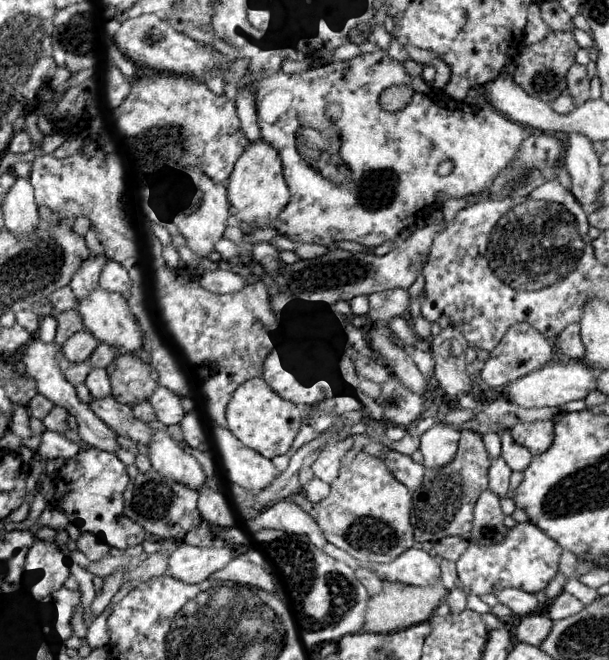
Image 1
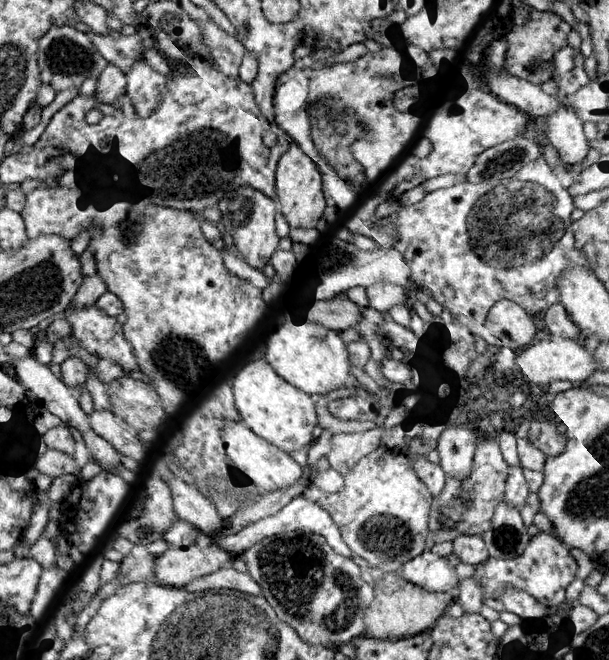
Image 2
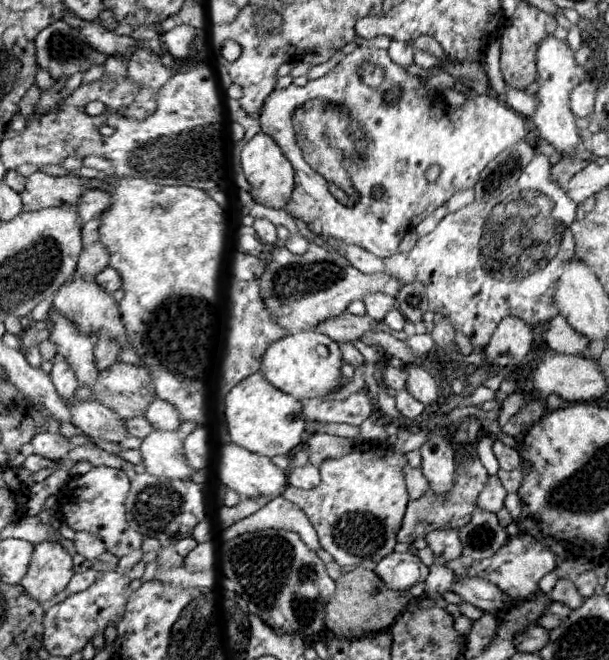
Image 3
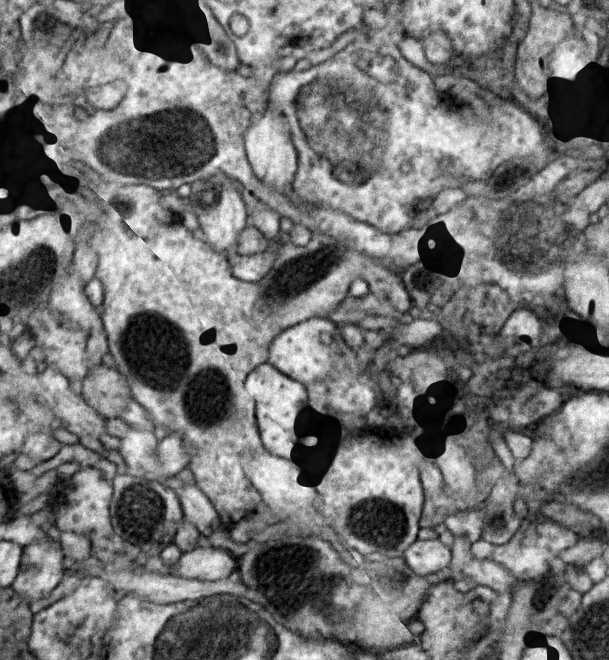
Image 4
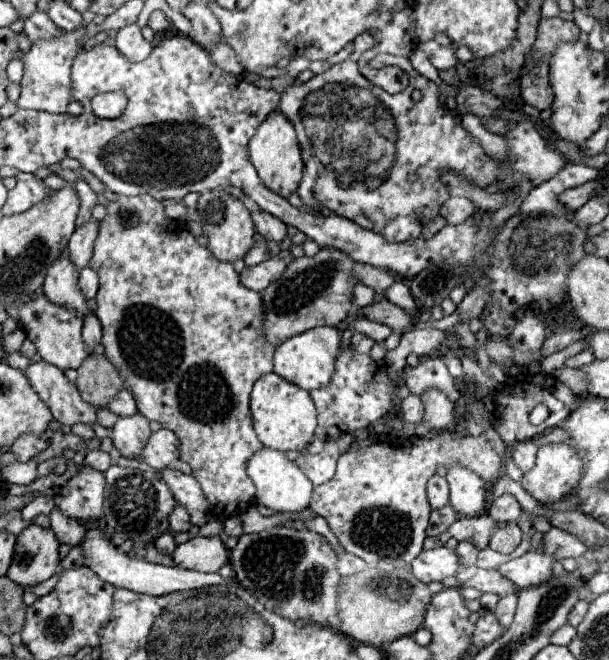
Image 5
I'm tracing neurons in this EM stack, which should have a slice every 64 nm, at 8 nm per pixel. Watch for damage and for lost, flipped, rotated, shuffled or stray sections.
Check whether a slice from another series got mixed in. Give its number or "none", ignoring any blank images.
none

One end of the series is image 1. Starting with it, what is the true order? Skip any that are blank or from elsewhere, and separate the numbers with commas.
1, 2, 3, 4, 5

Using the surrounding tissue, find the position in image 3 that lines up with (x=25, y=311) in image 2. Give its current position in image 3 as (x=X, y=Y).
(x=20, y=295)

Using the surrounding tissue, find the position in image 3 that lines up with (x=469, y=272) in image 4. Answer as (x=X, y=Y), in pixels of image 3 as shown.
(x=459, y=287)

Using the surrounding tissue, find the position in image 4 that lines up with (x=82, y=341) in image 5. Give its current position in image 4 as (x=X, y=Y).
(x=88, y=350)

